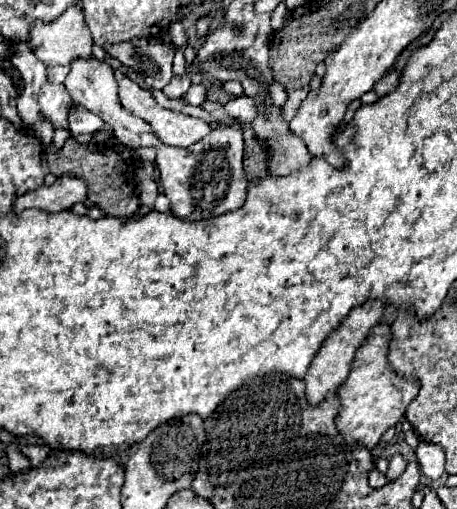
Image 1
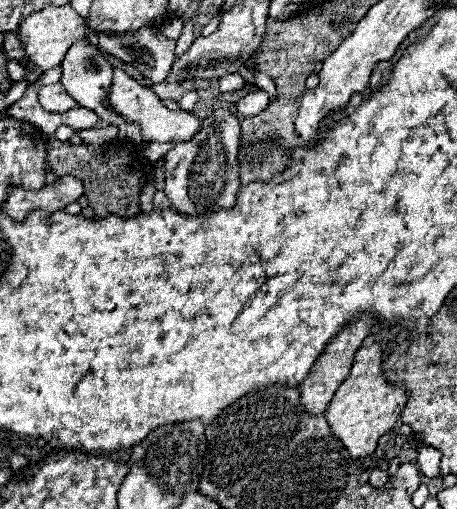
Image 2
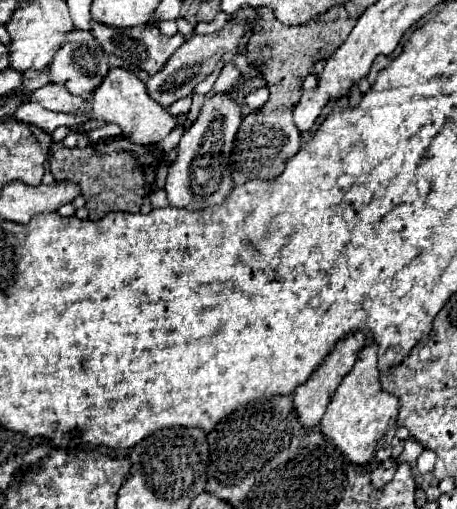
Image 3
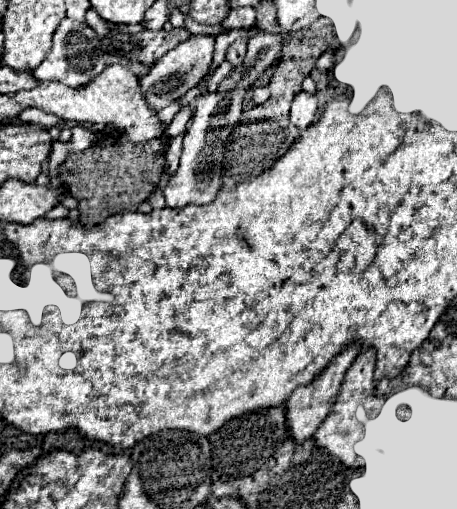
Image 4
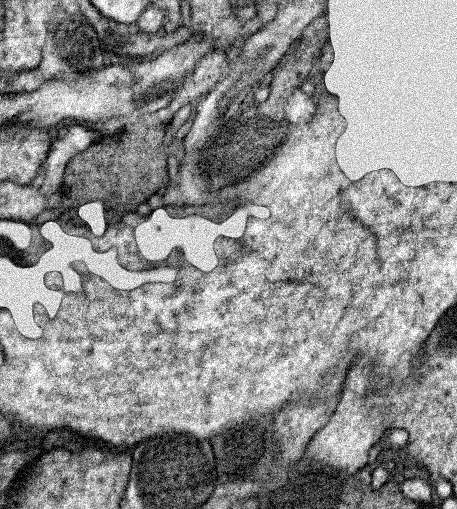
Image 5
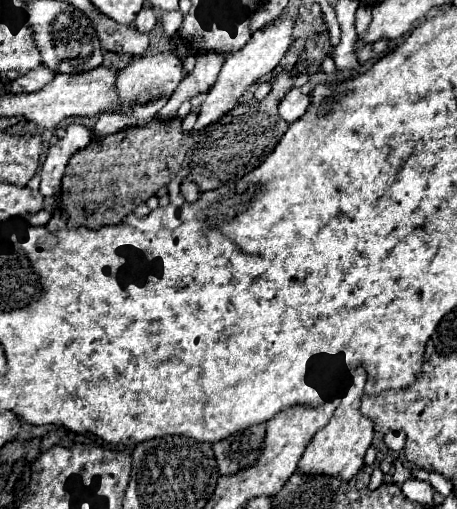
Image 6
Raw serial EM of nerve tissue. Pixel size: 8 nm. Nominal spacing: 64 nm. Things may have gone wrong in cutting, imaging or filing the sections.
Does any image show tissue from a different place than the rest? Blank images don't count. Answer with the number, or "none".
none

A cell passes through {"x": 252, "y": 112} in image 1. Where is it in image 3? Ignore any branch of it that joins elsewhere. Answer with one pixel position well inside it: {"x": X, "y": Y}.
{"x": 255, "y": 101}

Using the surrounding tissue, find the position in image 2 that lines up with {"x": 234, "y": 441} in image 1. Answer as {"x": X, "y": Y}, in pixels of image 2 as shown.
{"x": 234, "y": 441}

